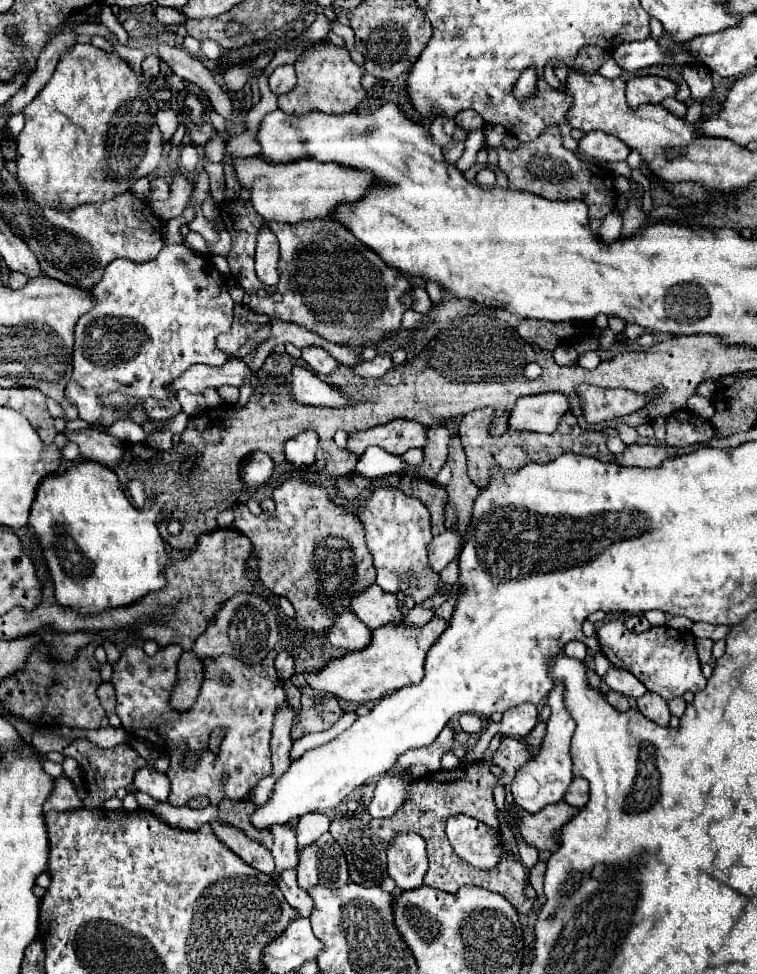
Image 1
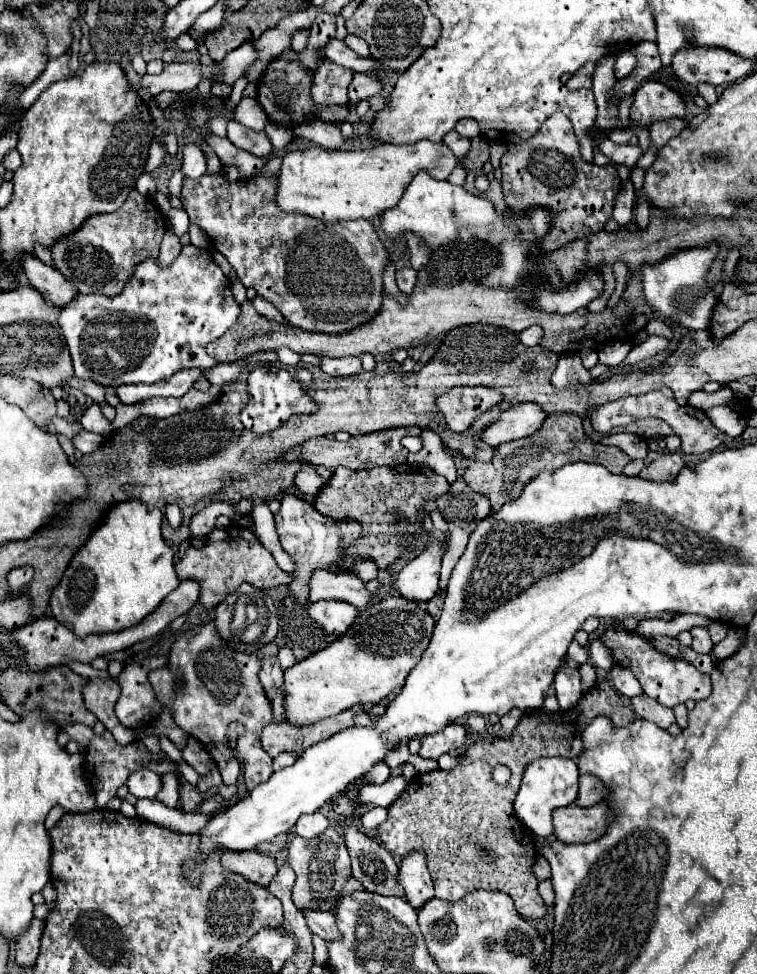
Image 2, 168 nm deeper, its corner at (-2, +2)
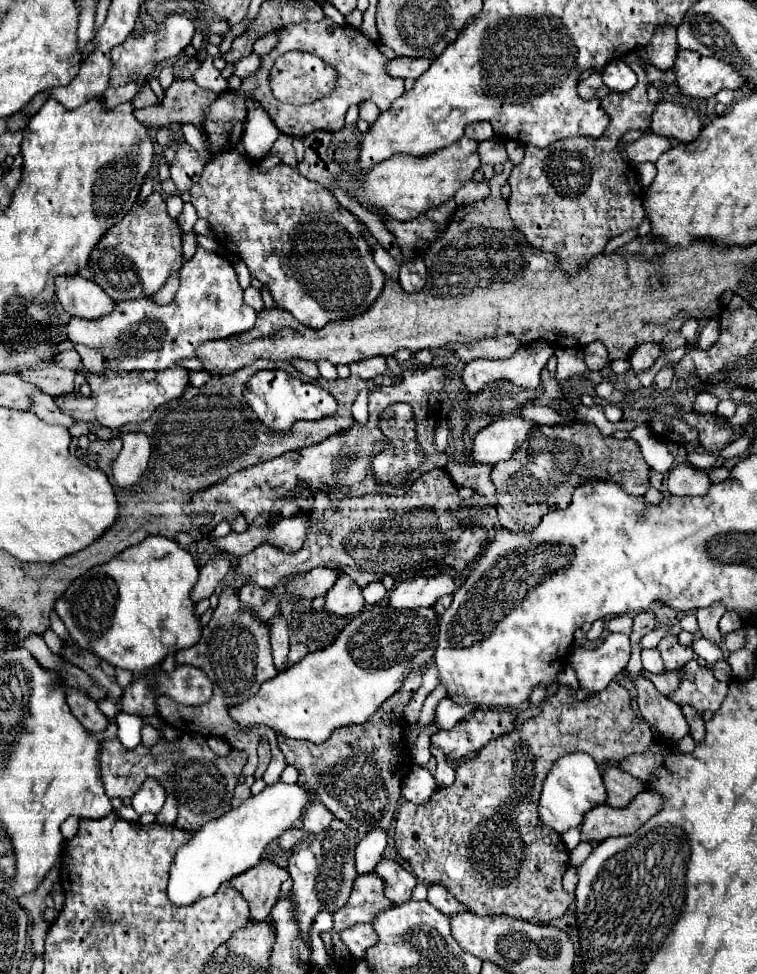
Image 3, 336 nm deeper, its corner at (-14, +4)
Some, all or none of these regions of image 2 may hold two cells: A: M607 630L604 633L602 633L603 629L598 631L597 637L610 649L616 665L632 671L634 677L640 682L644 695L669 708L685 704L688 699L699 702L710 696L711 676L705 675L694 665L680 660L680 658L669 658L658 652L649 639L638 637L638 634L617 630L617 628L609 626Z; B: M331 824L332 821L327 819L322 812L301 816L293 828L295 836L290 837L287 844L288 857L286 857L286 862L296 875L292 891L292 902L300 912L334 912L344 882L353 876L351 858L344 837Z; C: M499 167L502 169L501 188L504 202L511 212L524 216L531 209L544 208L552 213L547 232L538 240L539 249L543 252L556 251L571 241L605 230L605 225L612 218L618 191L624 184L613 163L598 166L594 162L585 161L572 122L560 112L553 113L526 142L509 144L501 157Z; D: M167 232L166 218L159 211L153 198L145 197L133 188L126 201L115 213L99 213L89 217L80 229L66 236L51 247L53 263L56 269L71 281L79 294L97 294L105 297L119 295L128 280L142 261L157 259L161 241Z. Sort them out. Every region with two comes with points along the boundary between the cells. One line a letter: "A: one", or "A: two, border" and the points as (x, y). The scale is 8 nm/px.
A: one
B: two, border (330, 826), (312, 838), (295, 836)
C: one
D: one

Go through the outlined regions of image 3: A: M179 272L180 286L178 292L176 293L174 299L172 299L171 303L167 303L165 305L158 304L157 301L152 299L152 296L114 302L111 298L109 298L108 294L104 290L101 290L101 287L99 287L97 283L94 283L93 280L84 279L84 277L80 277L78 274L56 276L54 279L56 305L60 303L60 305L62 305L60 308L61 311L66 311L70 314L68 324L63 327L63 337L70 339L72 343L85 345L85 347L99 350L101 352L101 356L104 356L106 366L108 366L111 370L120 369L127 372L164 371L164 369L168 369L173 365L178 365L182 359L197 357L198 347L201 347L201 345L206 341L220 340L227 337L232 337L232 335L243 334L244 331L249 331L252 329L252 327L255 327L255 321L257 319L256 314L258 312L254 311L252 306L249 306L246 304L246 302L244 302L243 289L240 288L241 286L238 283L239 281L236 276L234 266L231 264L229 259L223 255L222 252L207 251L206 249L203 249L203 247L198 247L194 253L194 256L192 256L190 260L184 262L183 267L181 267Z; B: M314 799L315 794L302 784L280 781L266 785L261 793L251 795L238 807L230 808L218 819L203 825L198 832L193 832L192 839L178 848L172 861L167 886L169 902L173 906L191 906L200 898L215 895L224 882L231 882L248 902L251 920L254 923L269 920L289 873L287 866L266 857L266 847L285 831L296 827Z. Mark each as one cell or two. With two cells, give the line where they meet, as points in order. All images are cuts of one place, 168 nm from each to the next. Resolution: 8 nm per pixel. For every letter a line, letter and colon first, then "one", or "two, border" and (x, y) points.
A: two, border (115, 302), (113, 309), (101, 317), (84, 318), (75, 315), (70, 316)
B: two, border (265, 857), (237, 874), (231, 881)

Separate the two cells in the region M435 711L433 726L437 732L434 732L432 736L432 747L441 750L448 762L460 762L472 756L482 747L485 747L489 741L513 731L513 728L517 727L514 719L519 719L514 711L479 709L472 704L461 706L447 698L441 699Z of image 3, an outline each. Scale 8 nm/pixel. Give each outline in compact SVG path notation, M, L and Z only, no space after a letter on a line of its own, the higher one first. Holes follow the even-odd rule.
M441 699L435 710L436 716L433 726L437 731L449 730L454 728L460 720L466 719L466 716L472 714L475 710L477 710L476 705L469 704L461 706L456 705L456 703L453 703L450 699Z
M477 708L454 728L434 732L432 747L441 750L448 762L463 761L489 741L513 731L517 727L514 719L519 719L514 711Z

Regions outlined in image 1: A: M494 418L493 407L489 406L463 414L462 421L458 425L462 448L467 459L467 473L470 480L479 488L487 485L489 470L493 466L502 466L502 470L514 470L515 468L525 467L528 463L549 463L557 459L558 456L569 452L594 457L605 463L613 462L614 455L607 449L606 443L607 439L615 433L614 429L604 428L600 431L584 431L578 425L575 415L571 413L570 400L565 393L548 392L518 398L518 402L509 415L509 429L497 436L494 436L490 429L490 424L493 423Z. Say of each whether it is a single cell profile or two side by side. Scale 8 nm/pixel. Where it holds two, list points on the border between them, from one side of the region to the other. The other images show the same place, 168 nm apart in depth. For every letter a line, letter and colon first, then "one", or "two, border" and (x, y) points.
A: two, border (570, 412), (566, 412), (561, 417), (556, 428), (550, 433), (509, 428)

